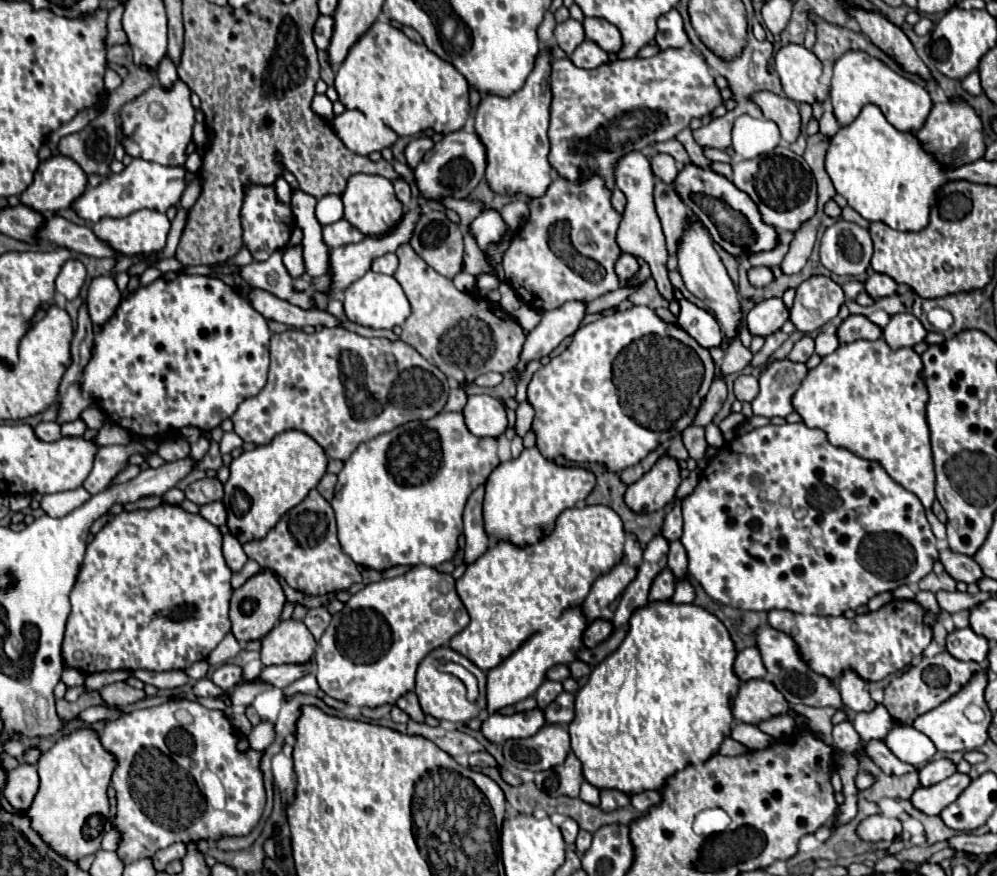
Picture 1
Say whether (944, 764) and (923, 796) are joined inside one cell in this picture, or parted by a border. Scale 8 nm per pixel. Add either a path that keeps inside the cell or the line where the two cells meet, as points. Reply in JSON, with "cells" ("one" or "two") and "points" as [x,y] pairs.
{"cells":"two","points":[[919,786],[931,787],[947,779],[957,771]]}

